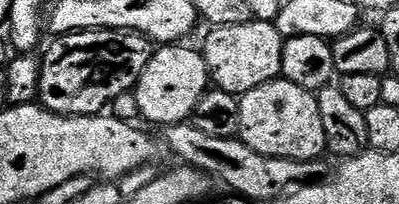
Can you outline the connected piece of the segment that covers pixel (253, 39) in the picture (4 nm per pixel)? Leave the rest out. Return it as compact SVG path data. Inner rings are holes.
M252 19L249 23L237 23L237 27L214 26L201 52L210 80L227 93L242 95L276 80L282 74L281 55L285 38L270 21Z

